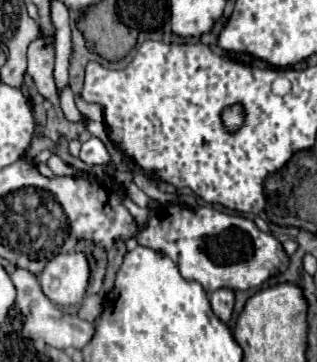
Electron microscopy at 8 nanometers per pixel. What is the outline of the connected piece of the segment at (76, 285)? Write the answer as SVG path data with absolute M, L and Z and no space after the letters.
M82 251L56 255L40 273L44 295L56 305L80 305L90 279L90 265Z

